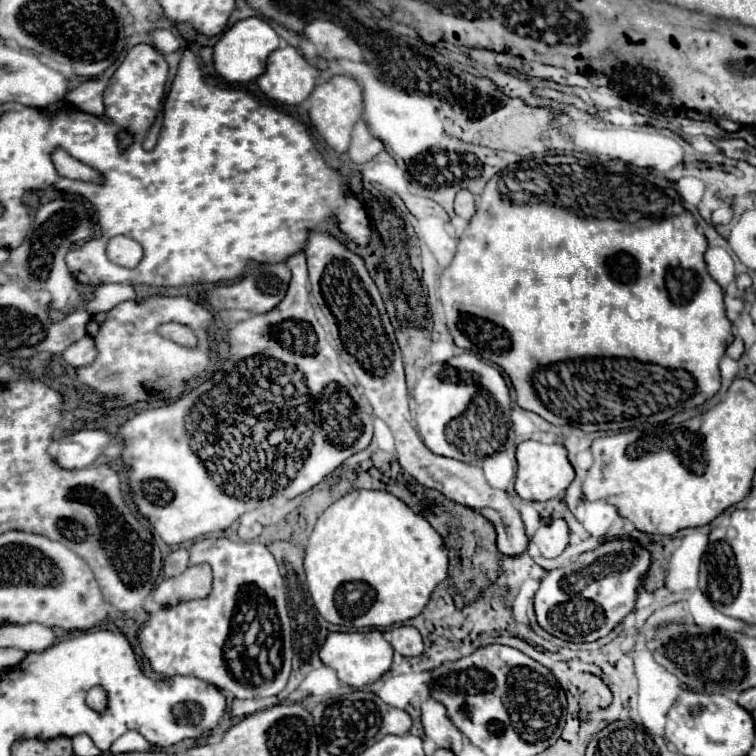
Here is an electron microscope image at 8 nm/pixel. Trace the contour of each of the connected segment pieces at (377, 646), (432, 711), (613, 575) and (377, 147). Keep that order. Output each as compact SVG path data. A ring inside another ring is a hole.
M371 630L371 632L353 632L353 634L343 634L343 632L331 632L319 652L323 664L333 668L339 674L339 680L353 686L353 688L363 688L365 684L377 682L393 662L393 648L391 644L383 638L383 632Z
M429 696L421 708L423 708L423 728L427 738L431 738L437 748L451 748L455 754L459 754L463 748L461 732L447 718L445 706Z
M633 538L609 540L591 552L583 552L575 562L547 572L541 580L535 594L539 624L549 634L567 642L593 642L607 636L629 612L633 612L649 566L651 552Z
M359 120L355 124L353 130L353 138L351 138L351 148L349 148L349 158L355 164L367 164L371 158L375 158L379 152L383 150L383 142L379 138L375 138L367 124L363 120Z

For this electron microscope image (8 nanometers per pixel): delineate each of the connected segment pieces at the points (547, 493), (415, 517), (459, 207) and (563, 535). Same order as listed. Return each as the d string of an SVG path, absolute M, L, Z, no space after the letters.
M525 440L517 446L517 462L519 462L519 472L515 480L515 492L523 500L537 500L537 502L551 500L559 496L559 492L563 492L575 478L575 470L569 462L567 448L557 442L541 444L535 440Z
M355 490L333 502L317 520L305 548L305 578L313 606L327 622L351 628L391 626L421 614L433 588L447 578L447 548L431 524L387 492Z
M459 190L459 194L455 196L455 212L465 220L475 214L475 196L469 190Z
M563 518L543 520L533 534L533 544L541 550L545 558L559 556L569 544L569 526Z

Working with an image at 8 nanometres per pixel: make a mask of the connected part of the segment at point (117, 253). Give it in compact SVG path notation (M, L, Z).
M115 236L107 244L109 260L125 268L135 268L139 264L139 250L141 246L127 236Z

